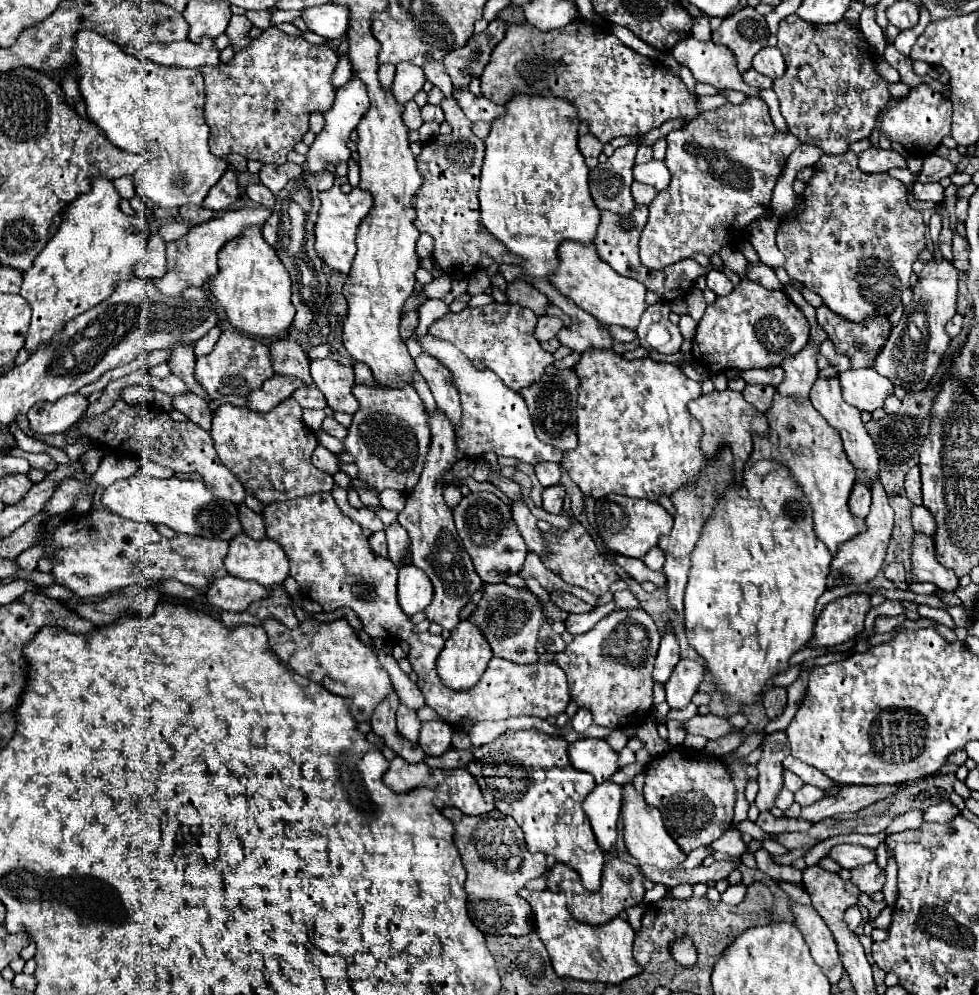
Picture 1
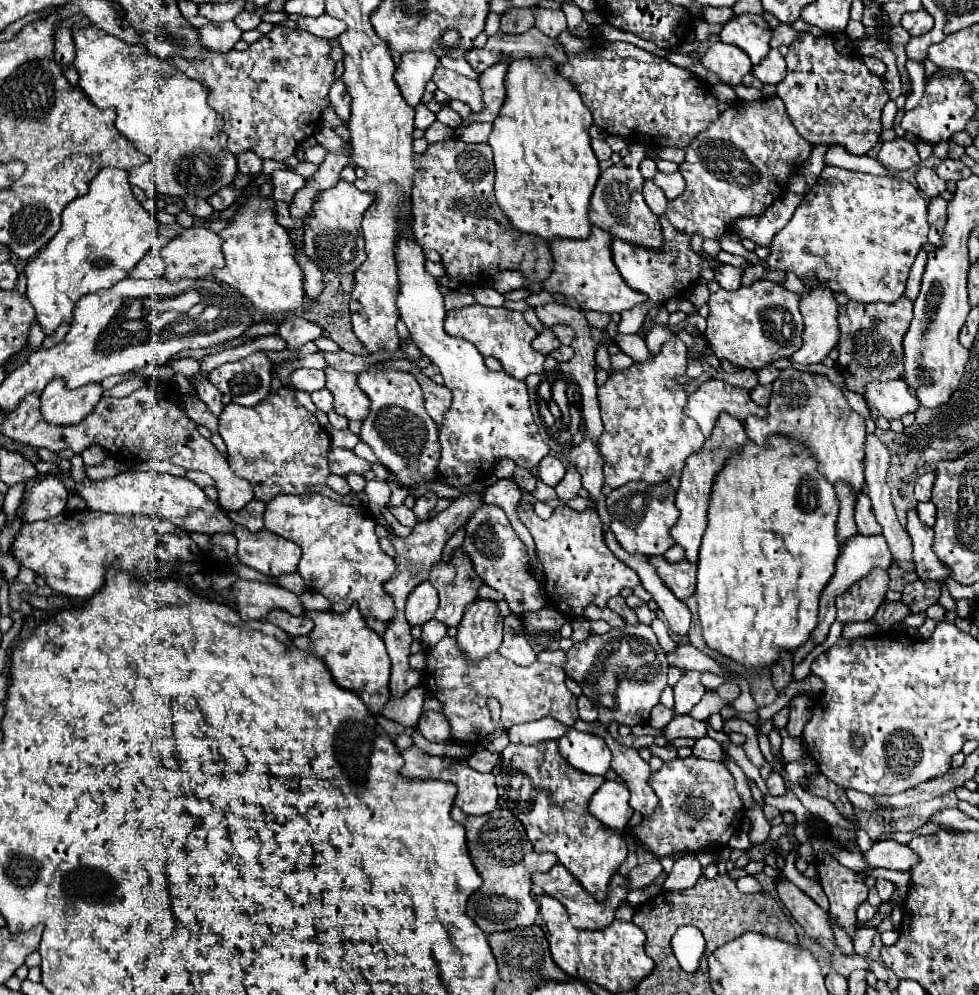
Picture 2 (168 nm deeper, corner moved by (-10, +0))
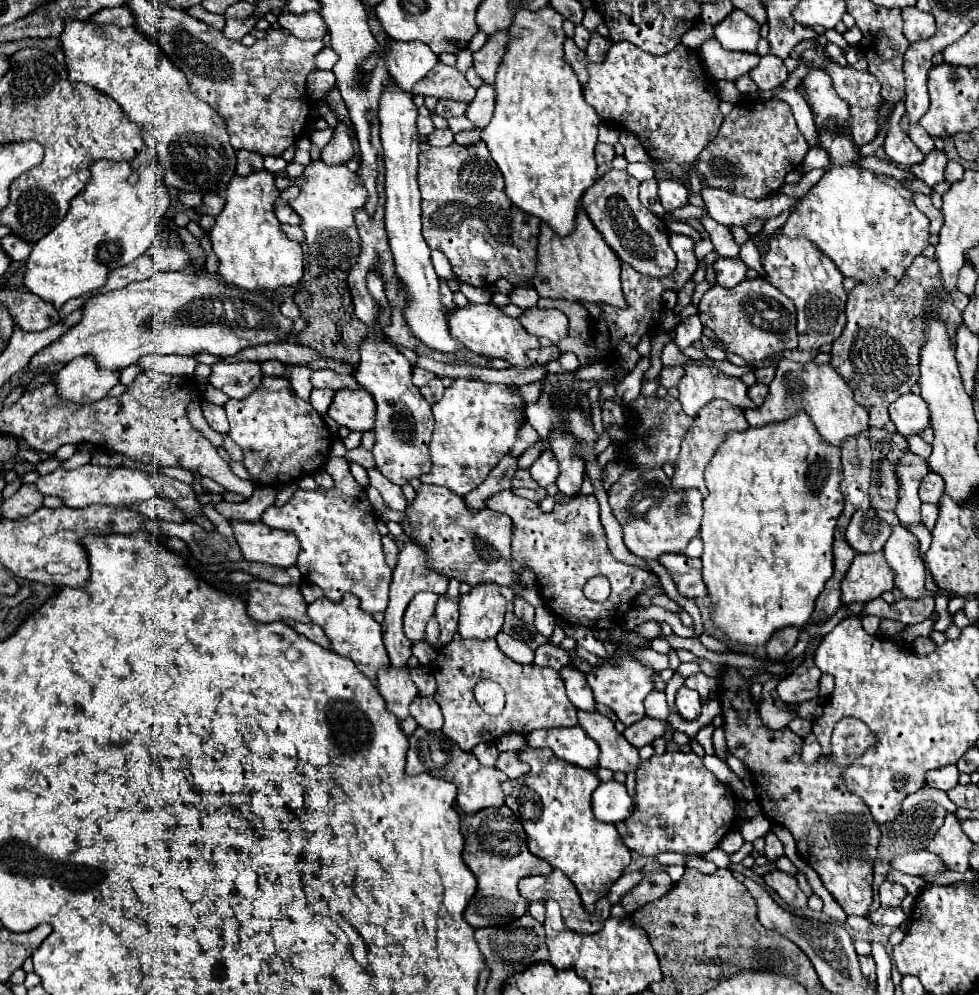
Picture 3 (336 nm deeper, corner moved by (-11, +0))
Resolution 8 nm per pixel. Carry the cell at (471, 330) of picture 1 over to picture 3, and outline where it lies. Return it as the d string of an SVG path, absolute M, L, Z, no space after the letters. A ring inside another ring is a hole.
M470 305L468 309L458 309L450 319L450 335L468 347L472 353L484 355L490 359L506 359L514 367L530 367L530 359L526 357L528 349L540 347L540 341L526 333L518 319L504 315L496 305Z

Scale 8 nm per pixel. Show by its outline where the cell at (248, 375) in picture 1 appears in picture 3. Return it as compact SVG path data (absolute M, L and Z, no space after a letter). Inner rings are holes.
M214 363L208 379L216 389L232 399L246 399L262 381L258 363Z

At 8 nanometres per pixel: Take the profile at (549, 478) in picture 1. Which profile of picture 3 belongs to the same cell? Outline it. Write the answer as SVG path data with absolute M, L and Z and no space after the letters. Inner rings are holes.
M544 449L544 451L540 453L540 457L532 463L530 475L532 475L532 479L534 479L540 487L548 487L548 485L556 483L558 463L556 463L556 457L552 455L550 449Z

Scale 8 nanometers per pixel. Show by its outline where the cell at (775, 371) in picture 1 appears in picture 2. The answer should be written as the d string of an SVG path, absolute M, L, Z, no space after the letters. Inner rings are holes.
M769 365L769 367L761 369L761 371L757 371L757 377L759 377L761 385L771 385L779 377L779 369L773 367L773 365Z

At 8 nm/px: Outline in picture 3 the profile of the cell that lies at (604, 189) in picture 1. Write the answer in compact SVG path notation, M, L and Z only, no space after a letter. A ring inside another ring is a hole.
M612 169L588 187L582 197L582 207L622 263L642 271L642 275L668 277L676 269L676 255L668 243L668 227L658 215L652 215L652 211L640 203L638 185L640 183L632 179L628 171Z

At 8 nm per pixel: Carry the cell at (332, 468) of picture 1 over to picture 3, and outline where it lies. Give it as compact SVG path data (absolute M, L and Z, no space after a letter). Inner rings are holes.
M362 445L356 447L356 449L352 449L352 451L348 451L348 453L346 453L346 459L348 459L348 461L354 461L354 463L360 463L364 469L372 469L372 467L374 467L372 453L370 453L368 449L364 449Z

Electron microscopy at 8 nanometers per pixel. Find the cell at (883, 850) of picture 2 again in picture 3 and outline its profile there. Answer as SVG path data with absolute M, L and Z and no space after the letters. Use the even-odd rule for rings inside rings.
M916 851L916 853L906 853L906 855L898 855L896 859L892 859L892 867L908 873L908 875L938 875L944 873L944 861L938 855L932 855L930 851Z

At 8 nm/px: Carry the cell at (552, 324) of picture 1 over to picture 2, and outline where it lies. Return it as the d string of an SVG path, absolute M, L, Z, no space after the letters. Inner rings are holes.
M545 327L543 329L543 333L539 333L535 339L533 339L533 347L537 349L537 351L541 351L541 353L549 353L549 351L553 351L553 349L557 349L561 343L559 343L559 339L553 335L553 331L551 331L551 327Z

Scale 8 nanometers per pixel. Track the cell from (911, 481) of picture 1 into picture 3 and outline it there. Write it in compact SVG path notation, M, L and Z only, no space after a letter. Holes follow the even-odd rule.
M928 473L920 483L920 499L922 503L938 503L944 493L944 481L936 473Z

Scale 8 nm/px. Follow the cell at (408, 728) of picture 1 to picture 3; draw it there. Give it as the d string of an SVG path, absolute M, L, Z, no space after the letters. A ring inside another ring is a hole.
M390 667L386 673L380 671L376 689L384 697L384 701L388 705L388 711L394 713L400 721L410 715L408 713L408 705L418 695L418 689L416 689L414 681L410 679L408 669Z

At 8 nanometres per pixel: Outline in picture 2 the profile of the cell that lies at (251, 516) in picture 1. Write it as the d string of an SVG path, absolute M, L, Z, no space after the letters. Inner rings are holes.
M251 501L251 503L247 503L241 511L237 511L237 513L227 513L235 523L239 523L239 525L243 525L245 529L249 529L249 531L259 531L259 529L263 529L263 513L265 513L265 503L261 503L261 501Z

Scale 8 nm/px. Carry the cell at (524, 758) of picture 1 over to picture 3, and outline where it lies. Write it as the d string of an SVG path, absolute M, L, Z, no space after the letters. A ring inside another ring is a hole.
M528 747L520 753L520 759L530 765L530 773L502 785L506 805L522 821L532 855L560 869L578 889L582 907L592 913L594 903L630 865L630 849L624 847L616 825L602 823L592 813L590 797L600 781L588 769L564 763L550 749Z

